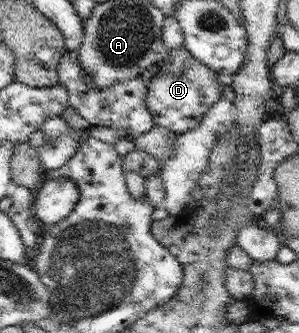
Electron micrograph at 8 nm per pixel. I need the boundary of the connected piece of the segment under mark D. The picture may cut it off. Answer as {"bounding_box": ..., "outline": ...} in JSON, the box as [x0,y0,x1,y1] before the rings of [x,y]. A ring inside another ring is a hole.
{"bounding_box":[145,46,224,133],"outline":[[[184,46],[166,49],[160,56],[156,71],[150,80],[145,102],[153,116],[153,122],[177,133],[197,128],[201,124],[201,119],[207,110],[221,100],[224,82],[219,73],[195,59]]]}

